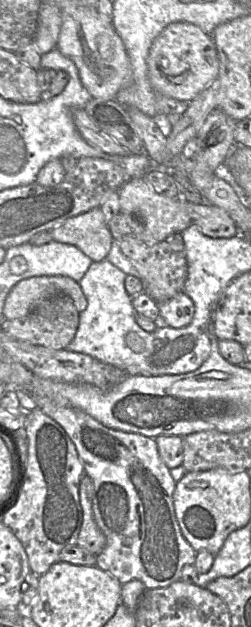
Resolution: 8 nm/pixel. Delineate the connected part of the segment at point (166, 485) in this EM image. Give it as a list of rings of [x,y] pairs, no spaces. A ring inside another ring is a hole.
[[[31,397],[35,401],[39,410],[41,410],[44,414],[55,420],[63,427],[63,429],[75,445],[77,454],[83,463],[85,475],[87,475],[93,482],[93,516],[96,524],[106,537],[106,546],[103,551],[97,556],[96,566],[101,570],[113,575],[122,585],[131,580],[138,580],[144,584],[147,590],[167,587],[170,584],[179,581],[181,578],[183,567],[185,565],[194,565],[197,552],[193,549],[193,547],[189,544],[189,542],[185,539],[181,532],[179,523],[175,515],[173,504],[173,493],[175,490],[176,482],[171,476],[170,469],[165,465],[159,455],[156,440],[141,434],[128,433],[121,430],[108,428],[90,415],[84,413],[83,411],[71,407],[60,406],[47,397]]]

